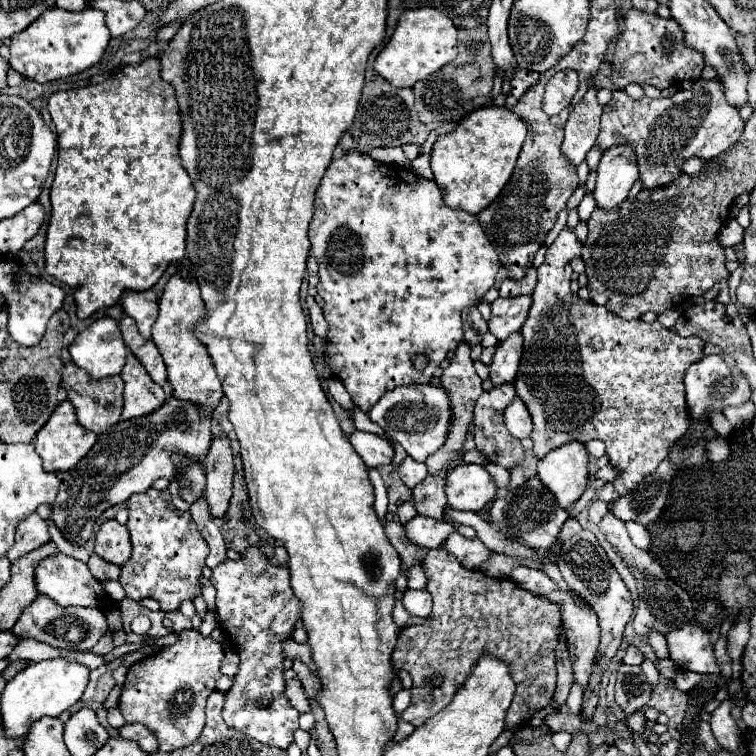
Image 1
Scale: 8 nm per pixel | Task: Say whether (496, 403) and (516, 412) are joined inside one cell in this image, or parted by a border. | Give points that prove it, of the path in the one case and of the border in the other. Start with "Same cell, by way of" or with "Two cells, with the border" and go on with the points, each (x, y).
Two cells, with the border (516, 395), (513, 402), (505, 410), (504, 423), (507, 430), (521, 441)

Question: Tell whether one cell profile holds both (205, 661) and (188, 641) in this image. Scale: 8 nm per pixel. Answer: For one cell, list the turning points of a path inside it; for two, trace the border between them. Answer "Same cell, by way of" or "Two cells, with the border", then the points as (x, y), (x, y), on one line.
Same cell, by way of (189, 657)

